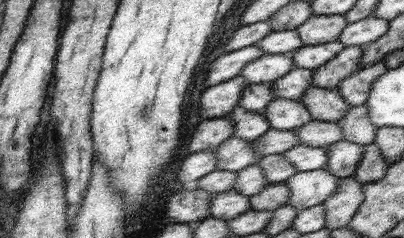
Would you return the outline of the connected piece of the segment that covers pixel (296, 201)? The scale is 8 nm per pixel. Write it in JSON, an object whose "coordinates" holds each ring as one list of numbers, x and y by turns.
{"coordinates":[[324,169,296,172,286,180,290,187,288,204,299,212,316,207,328,200,339,190,339,178]]}

